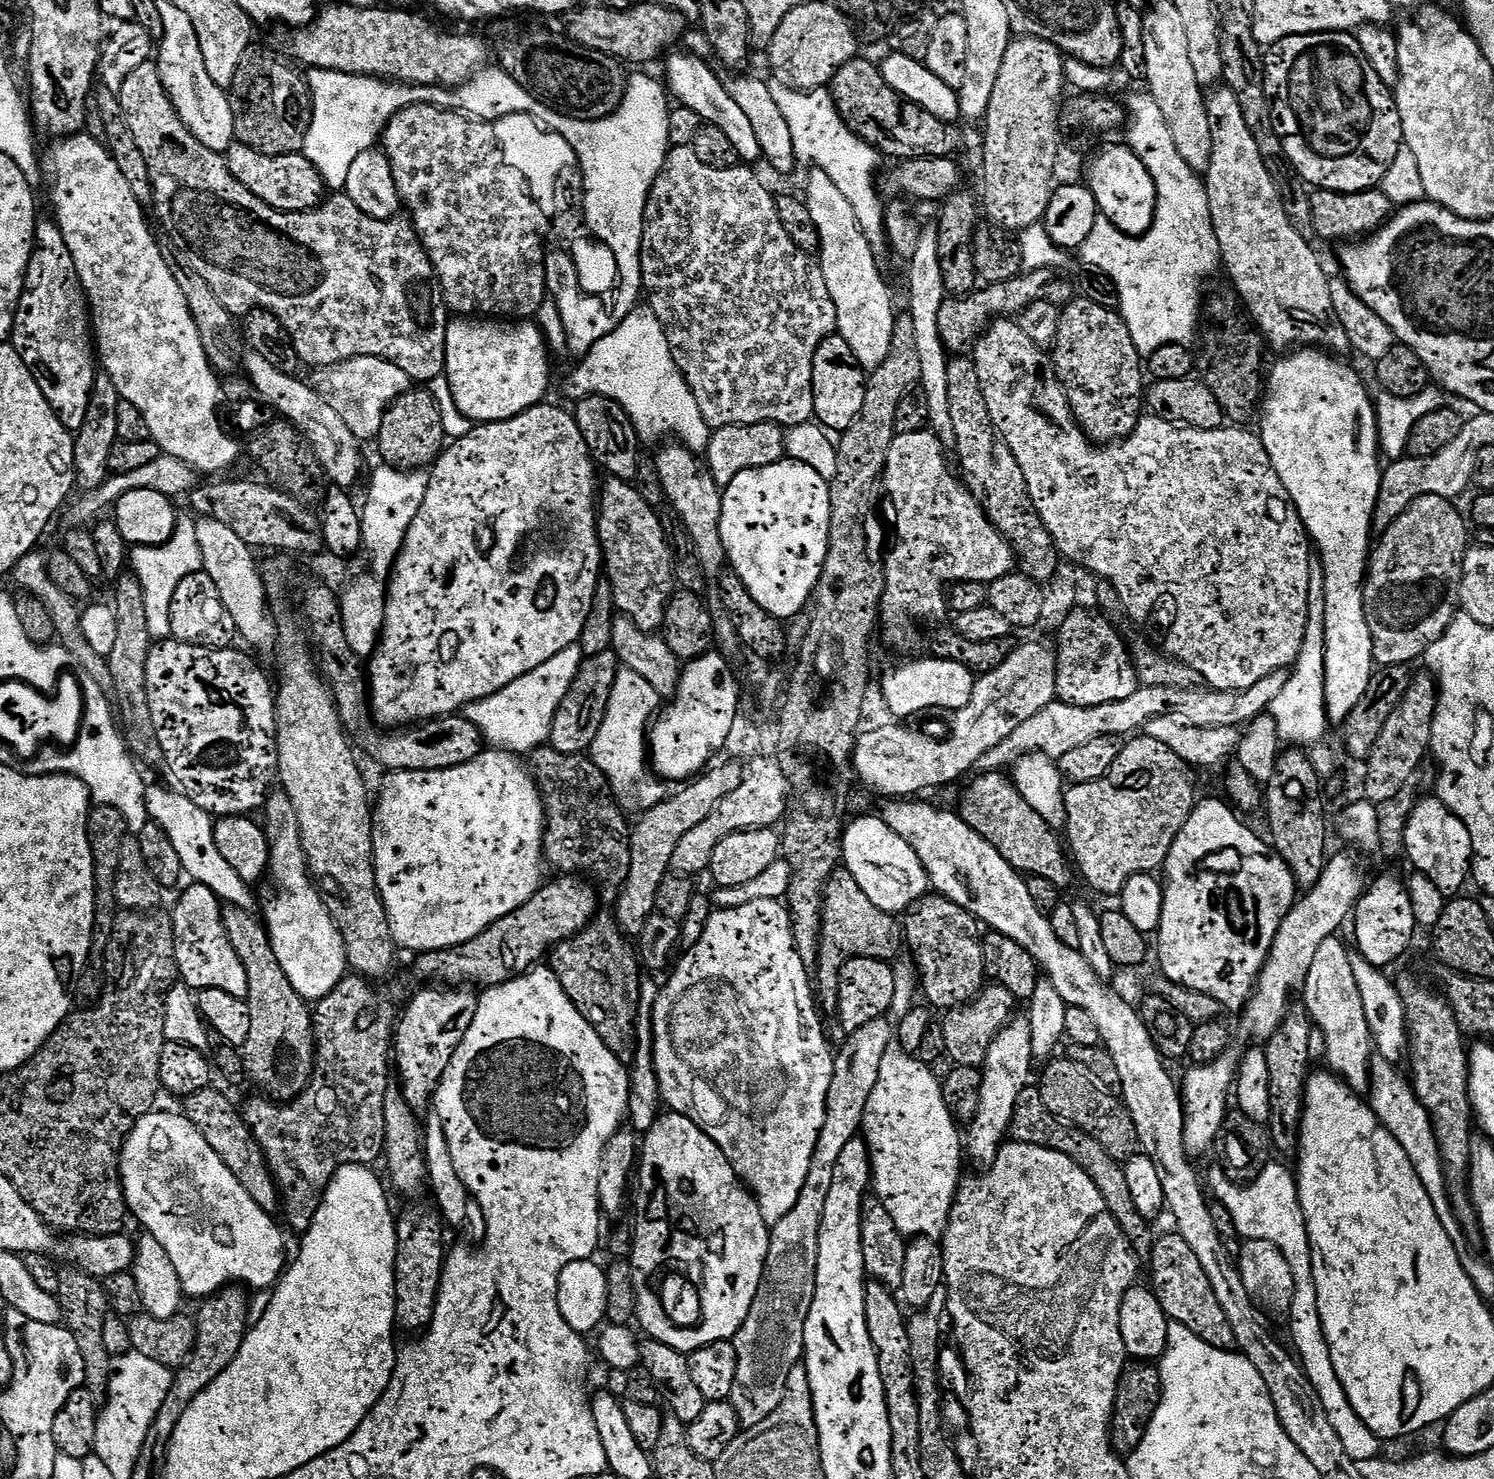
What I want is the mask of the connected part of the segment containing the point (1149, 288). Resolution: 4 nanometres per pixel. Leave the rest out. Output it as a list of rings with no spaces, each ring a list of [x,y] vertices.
[[[1151,94],[1136,96],[1126,104],[1126,144],[1134,154],[1142,160],[1146,170],[1153,176],[1157,188],[1156,216],[1144,236],[1127,236],[1115,228],[1105,218],[1094,222],[1094,230],[1090,230],[1090,238],[1078,249],[1078,256],[1088,263],[1089,269],[1106,274],[1114,282],[1120,299],[1120,317],[1130,330],[1130,338],[1134,338],[1134,346],[1141,357],[1146,358],[1158,350],[1158,346],[1167,344],[1191,345],[1197,339],[1196,323],[1202,320],[1202,300],[1200,304],[1200,287],[1204,279],[1215,268],[1221,267],[1218,234],[1214,234],[1214,226],[1210,218],[1210,202],[1204,189],[1201,173],[1186,166],[1182,154],[1178,154],[1178,146],[1174,146],[1174,138],[1170,138],[1170,130],[1162,118],[1162,110],[1158,110],[1158,102],[1154,102]]]

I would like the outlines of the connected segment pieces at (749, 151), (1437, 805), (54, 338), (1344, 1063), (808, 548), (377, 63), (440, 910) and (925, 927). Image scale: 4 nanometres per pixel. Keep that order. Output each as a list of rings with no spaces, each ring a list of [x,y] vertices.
[[[687,50],[679,51],[673,51],[667,57],[669,60],[666,88],[671,99],[675,103],[677,100],[682,107],[689,108],[697,116],[697,121],[718,126],[718,130],[722,130],[722,134],[726,134],[726,138],[730,138],[730,143],[734,146],[736,155],[741,161],[752,162],[748,160],[756,159],[759,161],[762,149],[758,142],[758,134],[754,134],[754,125],[750,123],[750,117],[744,113],[742,106],[738,106],[738,102],[734,102],[729,85],[723,84],[716,77],[715,70],[704,61],[704,58]]]
[[[1437,796],[1422,799],[1410,812],[1404,826],[1404,848],[1412,868],[1430,878],[1434,886],[1442,891],[1445,898],[1456,898],[1461,895],[1464,883],[1469,883],[1472,875],[1472,843],[1470,830],[1466,830],[1465,823],[1449,809]]]
[[[40,218],[36,221],[36,244],[32,248],[32,257],[24,275],[24,293],[20,295],[16,307],[10,343],[18,350],[22,362],[26,362],[30,374],[34,374],[38,390],[46,394],[46,402],[50,402],[54,414],[58,414],[62,426],[66,426],[69,432],[75,434],[82,422],[86,422],[86,406],[90,406],[90,394],[96,384],[98,360],[94,355],[88,300],[84,296],[84,287],[74,266],[74,258],[66,247],[66,238],[62,238],[62,230],[55,219]]]
[[[1339,935],[1326,938],[1322,947],[1314,953],[1314,962],[1310,965],[1310,974],[1306,974],[1302,989],[1302,1004],[1312,1017],[1313,1025],[1326,1034],[1327,1067],[1354,1091],[1364,1094],[1372,1083],[1372,1031],[1366,1022],[1366,1010],[1362,1006],[1358,982],[1354,978],[1354,966],[1350,966],[1353,953],[1340,939]]]
[[[787,458],[770,466],[762,466],[758,470],[742,470],[742,474],[738,474],[738,478],[734,478],[734,482],[723,485],[720,529],[722,530],[722,544],[728,555],[727,563],[730,565],[731,571],[739,574],[742,582],[746,582],[746,590],[750,590],[754,602],[764,605],[764,608],[770,610],[770,614],[774,614],[779,620],[791,621],[791,616],[798,615],[807,604],[809,607],[816,590],[816,583],[820,581],[830,538],[830,490],[828,485],[829,481],[824,480],[822,474],[818,474],[818,470],[814,470],[814,466],[806,466],[806,462]]]
[[[346,2],[331,4],[321,8],[311,24],[295,29],[288,40],[288,52],[293,56],[291,59],[297,65],[305,64],[305,69],[321,68],[355,76],[375,76],[385,82],[401,80],[404,84],[441,84],[444,88],[455,90],[467,80],[471,80],[489,63],[490,48],[488,52],[487,46],[478,37],[439,32],[412,12],[399,12],[396,8],[383,8],[383,6],[355,8]]]
[[[485,750],[478,758],[450,770],[430,770],[429,772],[388,772],[384,785],[380,788],[380,797],[375,797],[372,813],[372,861],[376,867],[376,885],[390,922],[392,943],[397,949],[409,948],[412,954],[437,952],[443,948],[453,948],[462,942],[470,942],[482,930],[486,930],[498,918],[506,918],[518,906],[532,897],[545,883],[544,868],[544,797],[536,786],[532,773],[519,755],[499,750]]]
[[[939,894],[924,896],[903,913],[902,936],[907,951],[908,948],[912,951],[911,959],[918,969],[918,984],[923,999],[925,996],[933,1009],[960,1008],[969,1004],[986,986],[982,925],[975,916],[962,910],[962,906]]]

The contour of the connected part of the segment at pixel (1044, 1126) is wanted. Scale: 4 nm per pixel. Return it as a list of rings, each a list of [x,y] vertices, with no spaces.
[[[1029,1086],[1022,1090],[1022,1094],[1018,1098],[1018,1106],[1014,1106],[1010,1136],[1018,1144],[1033,1144],[1066,1154],[1066,1158],[1070,1158],[1070,1162],[1074,1162],[1083,1172],[1090,1174],[1090,1178],[1098,1186],[1102,1198],[1106,1198],[1106,1206],[1110,1210],[1110,1214],[1117,1220],[1120,1229],[1132,1243],[1136,1255],[1141,1258],[1151,1257],[1154,1232],[1148,1229],[1143,1214],[1136,1209],[1136,1196],[1132,1193],[1132,1184],[1128,1181],[1127,1174],[1124,1173],[1125,1165],[1119,1160],[1110,1158],[1110,1154],[1106,1154],[1106,1150],[1102,1150],[1102,1142],[1090,1138],[1090,1134],[1086,1134],[1080,1128],[1075,1128],[1073,1124],[1065,1124],[1057,1116],[1050,1114],[1050,1110],[1046,1110],[1046,1102],[1042,1102],[1039,1087]]]

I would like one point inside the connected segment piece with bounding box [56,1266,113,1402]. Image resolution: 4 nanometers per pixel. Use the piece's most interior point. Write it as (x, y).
(83, 1300)

